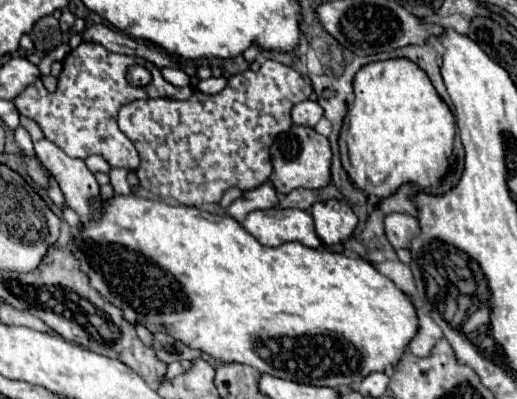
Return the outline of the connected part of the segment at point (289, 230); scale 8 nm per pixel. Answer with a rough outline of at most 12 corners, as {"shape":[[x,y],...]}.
{"shape":[[301,209],[253,211],[243,227],[267,247],[297,241],[321,249]]}

